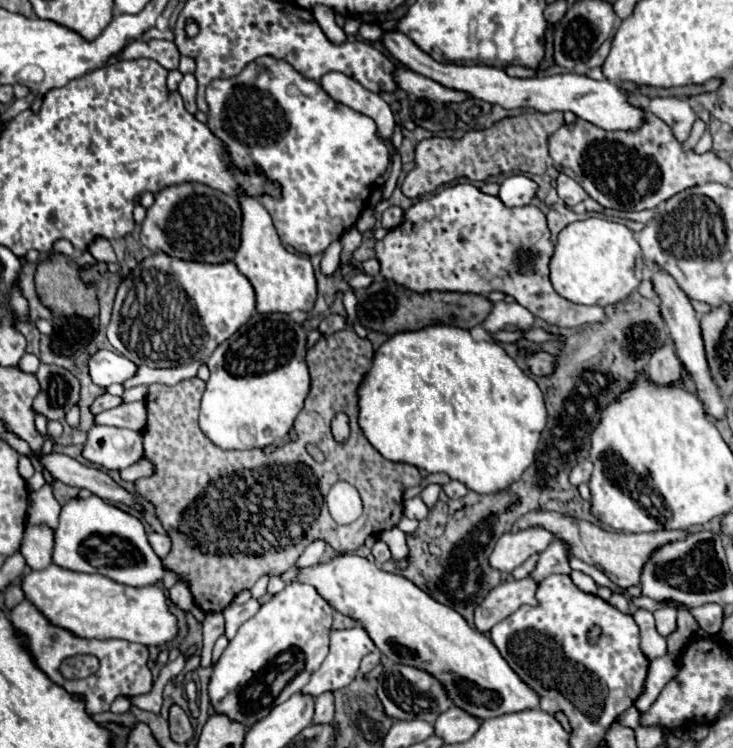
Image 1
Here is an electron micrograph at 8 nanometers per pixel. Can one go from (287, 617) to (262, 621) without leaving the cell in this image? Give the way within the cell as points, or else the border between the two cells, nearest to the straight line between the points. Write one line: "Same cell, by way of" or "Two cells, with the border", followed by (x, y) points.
Same cell, by way of (274, 615)

